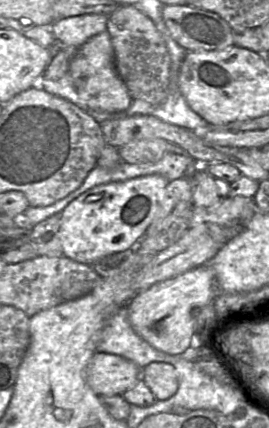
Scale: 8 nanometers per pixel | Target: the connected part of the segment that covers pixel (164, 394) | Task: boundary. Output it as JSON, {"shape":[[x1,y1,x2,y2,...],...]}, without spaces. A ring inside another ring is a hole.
{"shape":[[152,362,141,370,141,379,152,392,156,401,164,401,175,395,178,376,173,365]]}

